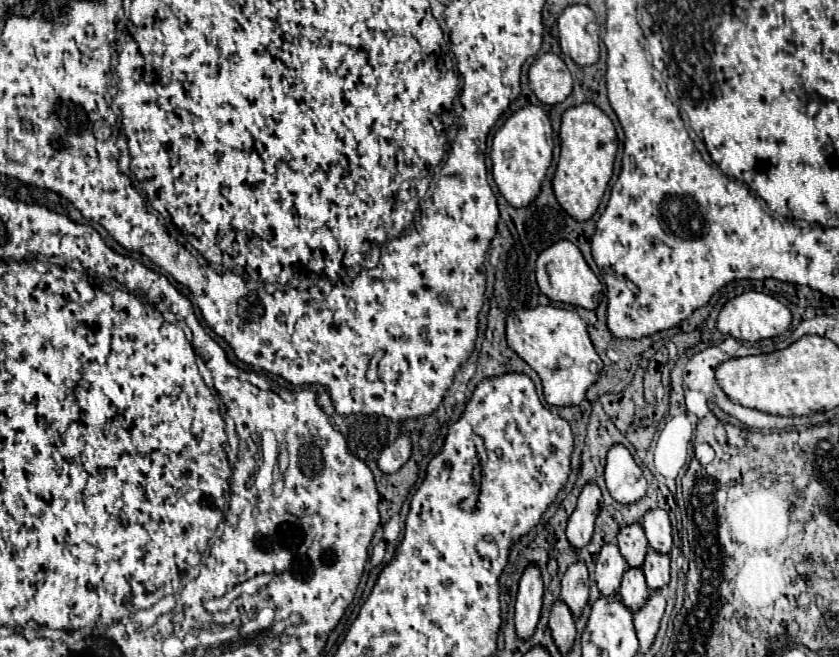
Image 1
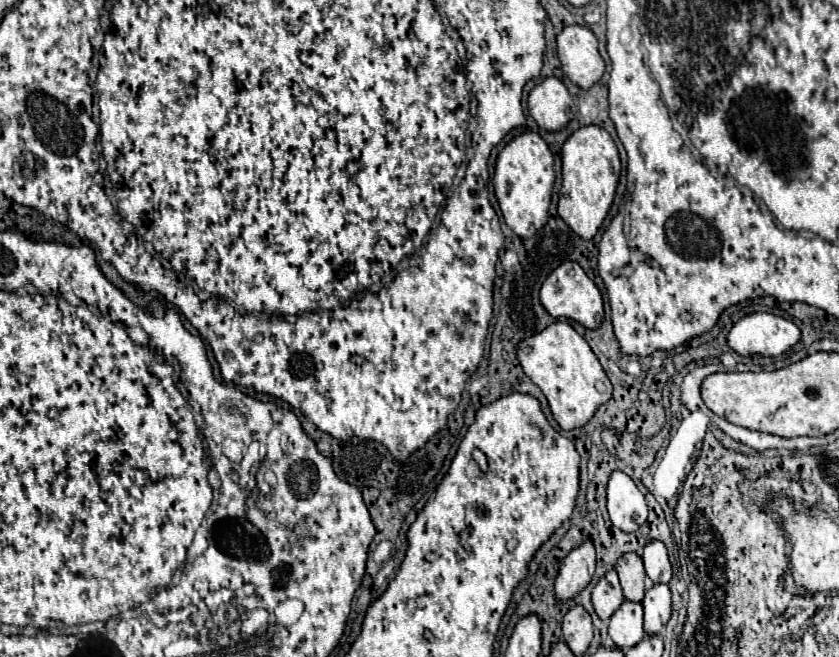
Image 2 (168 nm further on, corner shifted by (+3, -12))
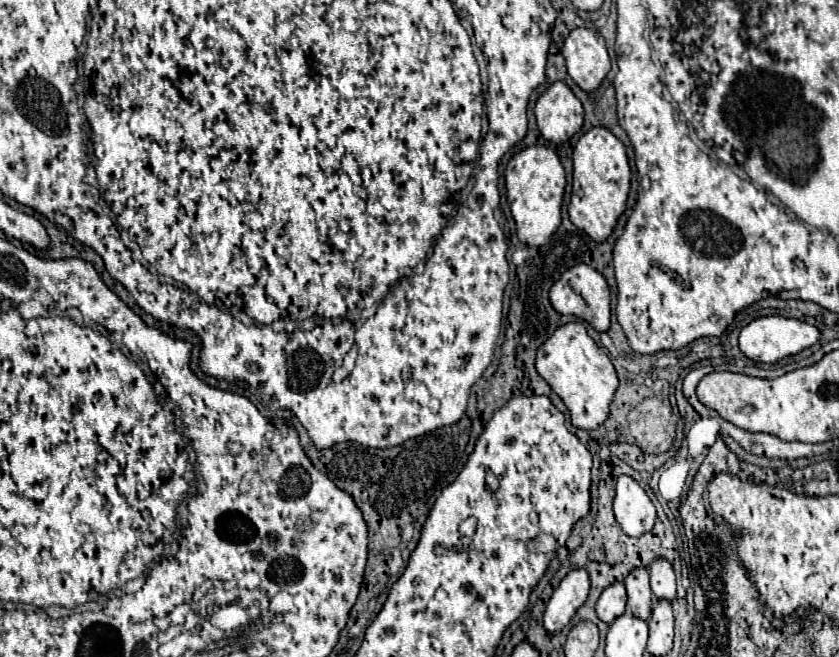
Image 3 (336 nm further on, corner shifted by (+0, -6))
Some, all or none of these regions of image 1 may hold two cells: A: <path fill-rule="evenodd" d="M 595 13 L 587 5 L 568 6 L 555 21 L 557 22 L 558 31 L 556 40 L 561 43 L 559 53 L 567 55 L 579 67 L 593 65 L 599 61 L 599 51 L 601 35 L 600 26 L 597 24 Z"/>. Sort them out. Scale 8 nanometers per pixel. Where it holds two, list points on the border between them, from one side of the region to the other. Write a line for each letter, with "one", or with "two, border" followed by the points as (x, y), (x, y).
A: one

